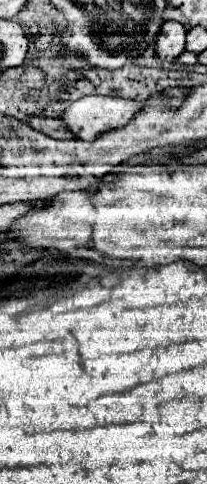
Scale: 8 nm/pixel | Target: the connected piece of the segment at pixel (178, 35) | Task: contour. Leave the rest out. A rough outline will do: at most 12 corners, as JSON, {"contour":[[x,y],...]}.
{"contour":[[173,20],[163,22],[155,54],[167,62],[185,50],[187,30]]}

